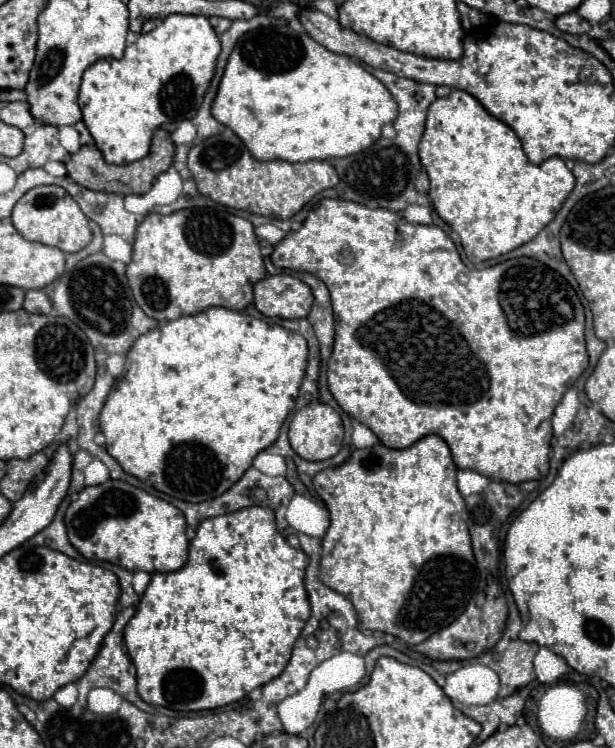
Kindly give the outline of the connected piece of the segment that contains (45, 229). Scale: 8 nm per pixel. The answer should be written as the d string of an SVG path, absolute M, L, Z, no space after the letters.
M36 186L28 190L12 210L12 224L26 240L56 246L62 252L80 252L92 240L92 230L86 216L76 200L60 186Z

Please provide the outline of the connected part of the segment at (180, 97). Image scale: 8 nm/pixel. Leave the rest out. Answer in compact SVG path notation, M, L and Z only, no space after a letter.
M170 14L152 32L140 34L136 44L130 44L124 50L122 58L102 58L94 62L82 76L78 104L82 110L82 120L96 140L104 160L108 164L128 164L142 160L148 154L152 134L160 124L194 118L214 76L218 54L220 40L208 18L192 14Z

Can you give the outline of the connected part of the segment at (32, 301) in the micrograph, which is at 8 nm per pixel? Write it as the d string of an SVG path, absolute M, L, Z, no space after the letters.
M28 290L26 300L24 300L24 310L38 312L38 314L50 314L52 312L52 302L42 290Z

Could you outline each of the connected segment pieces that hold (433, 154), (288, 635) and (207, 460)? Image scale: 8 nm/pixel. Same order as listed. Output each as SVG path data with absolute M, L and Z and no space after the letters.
M452 90L448 96L436 98L430 104L426 130L420 140L420 162L430 178L428 196L436 214L460 236L460 244L474 264L530 242L556 216L576 182L574 174L558 156L544 160L540 166L528 162L514 130L488 114L484 106L464 90Z
M248 506L232 514L222 514L216 518L206 518L200 522L196 528L196 536L190 542L190 552L188 552L188 562L176 570L176 572L156 572L152 574L152 580L140 598L138 610L132 616L132 620L124 628L124 644L128 648L128 654L136 666L136 680L138 680L138 694L144 702L154 704L154 706L166 706L178 712L198 712L198 710L214 710L226 704L232 704L240 698L244 698L250 690L270 682L276 678L284 666L290 660L292 646L296 638L300 636L306 620L310 618L310 602L308 594L304 588L304 572L308 566L308 556L302 550L292 548L284 536L276 530L276 518L270 508L262 506Z
M208 308L192 316L170 320L162 326L162 332L154 328L148 334L140 336L126 356L124 372L114 382L114 388L100 412L100 430L106 436L106 450L112 458L118 460L118 464L122 466L126 474L150 482L156 490L172 498L186 500L186 502L212 500L224 494L232 484L236 484L242 478L242 474L252 466L252 460L256 458L256 454L266 450L278 438L280 426L284 424L288 412L296 406L296 396L298 396L298 390L300 390L300 384L306 372L306 358L308 358L308 346L300 334L290 332L278 324L268 324L260 318L254 318L242 312L234 312L228 308Z

